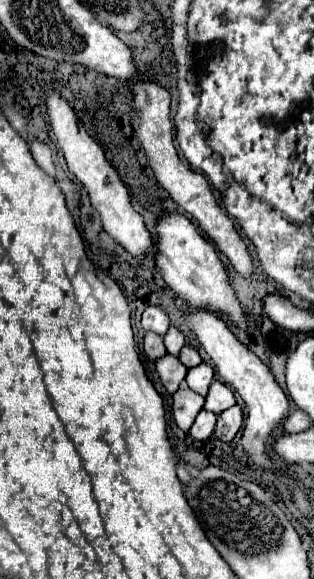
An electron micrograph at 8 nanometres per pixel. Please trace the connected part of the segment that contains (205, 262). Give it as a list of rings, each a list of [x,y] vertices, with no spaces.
[[[165,213],[157,219],[157,243],[155,243],[155,263],[165,279],[165,283],[191,307],[213,309],[227,315],[237,327],[245,327],[245,315],[237,303],[235,291],[227,283],[227,271],[219,261],[213,245],[197,231],[197,227],[181,213]]]

